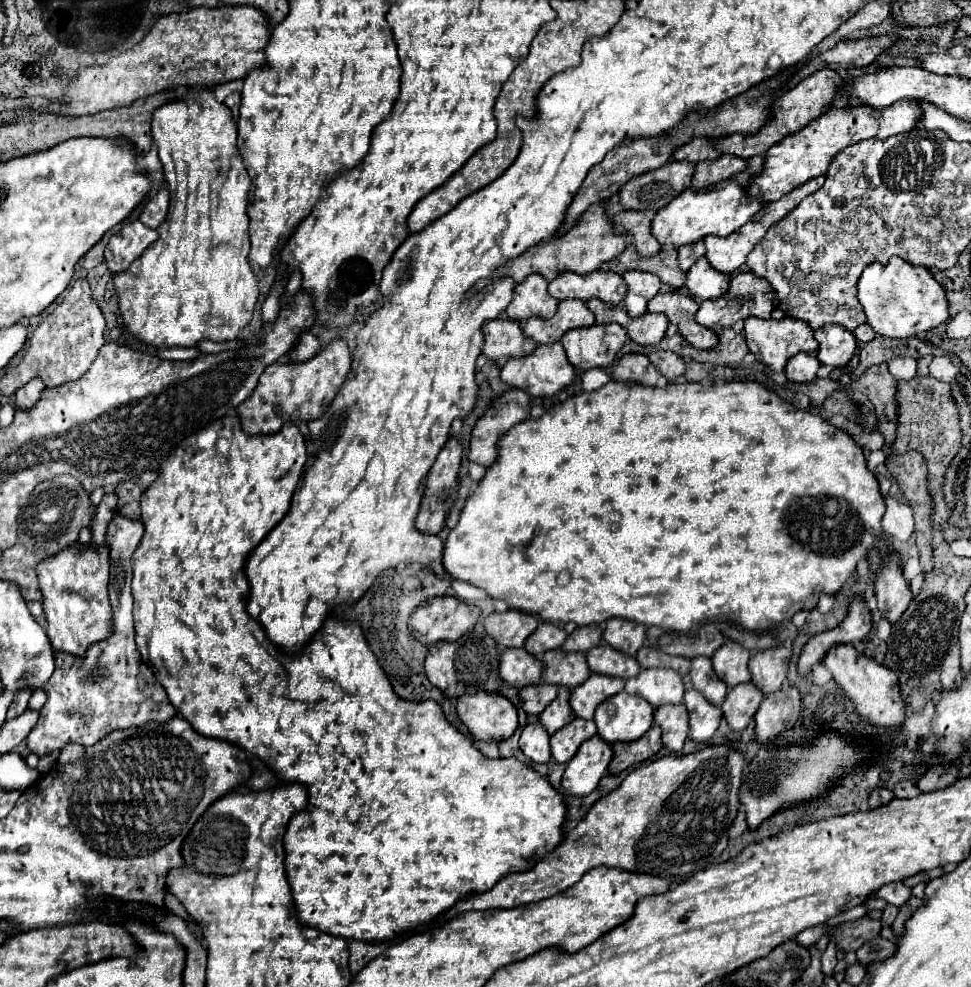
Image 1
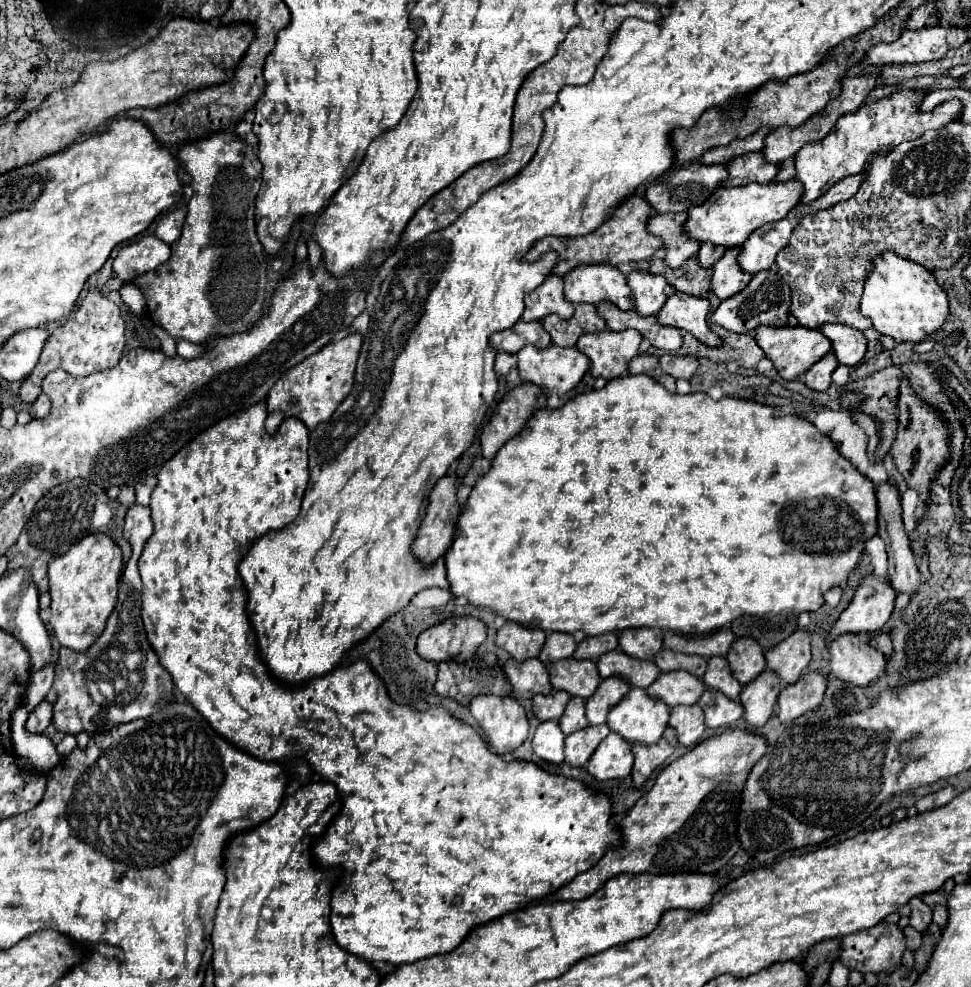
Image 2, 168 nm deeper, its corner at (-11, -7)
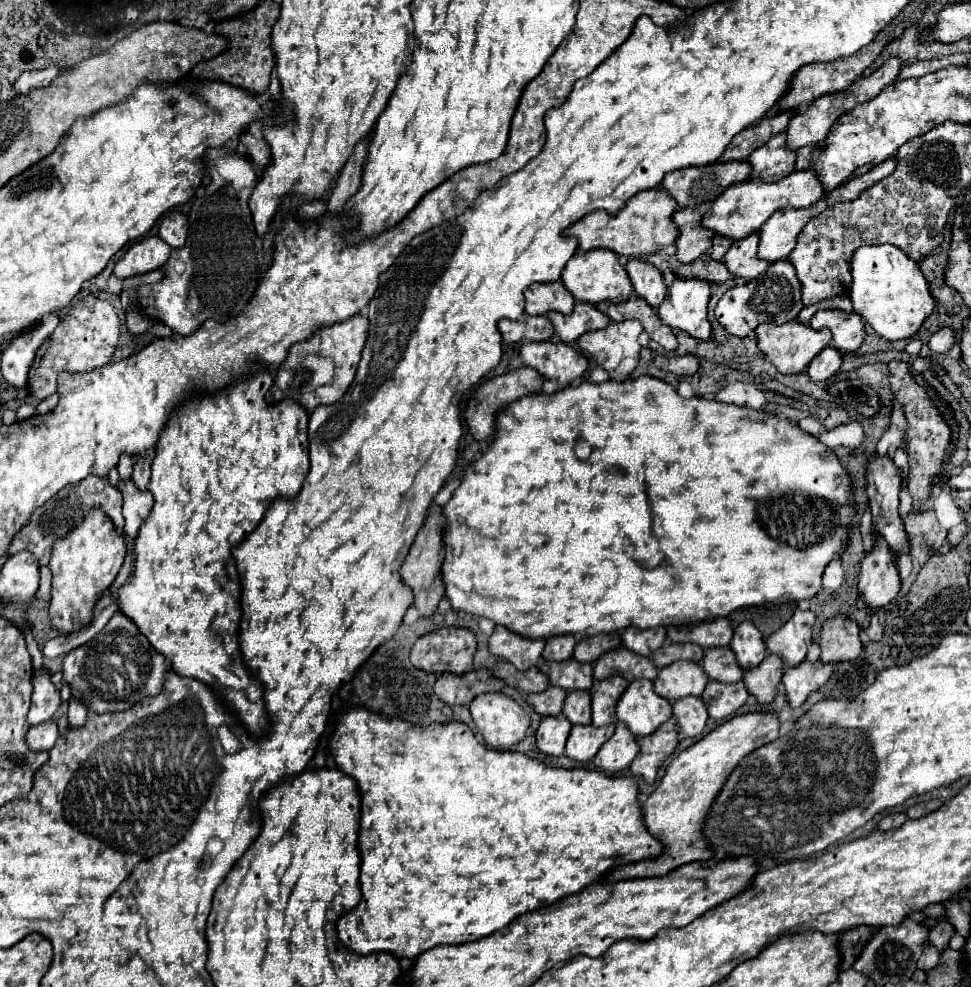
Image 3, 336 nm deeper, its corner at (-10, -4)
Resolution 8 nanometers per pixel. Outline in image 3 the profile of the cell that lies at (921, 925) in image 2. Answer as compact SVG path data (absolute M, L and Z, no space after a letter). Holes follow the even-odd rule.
M941 919L937 925L931 927L931 937L929 939L931 939L931 945L941 951L943 947L947 947L951 935L953 935L953 927L945 919Z

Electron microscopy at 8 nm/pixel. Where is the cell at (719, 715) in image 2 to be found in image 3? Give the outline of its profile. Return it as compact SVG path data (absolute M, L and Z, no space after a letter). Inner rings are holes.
M709 681L701 699L707 705L709 717L713 717L715 721L723 721L729 719L737 713L739 707L745 705L749 693L743 687L743 683L717 683L717 681Z

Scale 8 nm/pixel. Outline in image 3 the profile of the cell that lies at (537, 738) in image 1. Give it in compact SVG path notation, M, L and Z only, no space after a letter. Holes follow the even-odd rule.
M563 715L545 717L539 729L535 731L537 749L547 755L563 755L569 731L571 731L571 723Z

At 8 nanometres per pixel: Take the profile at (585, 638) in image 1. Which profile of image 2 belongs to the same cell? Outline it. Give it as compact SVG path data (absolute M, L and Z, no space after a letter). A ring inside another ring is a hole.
M608 632L604 636L594 636L594 638L584 638L576 652L574 658L576 660L598 660L602 654L610 652L618 648L618 636L614 632Z

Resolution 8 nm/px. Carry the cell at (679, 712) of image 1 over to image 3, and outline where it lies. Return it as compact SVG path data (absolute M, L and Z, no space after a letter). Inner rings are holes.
M683 697L673 703L677 717L677 733L681 737L699 737L707 723L707 709L701 697Z

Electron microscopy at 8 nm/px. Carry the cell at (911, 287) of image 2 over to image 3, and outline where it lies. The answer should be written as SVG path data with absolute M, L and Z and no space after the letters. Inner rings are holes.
M871 245L859 247L851 259L851 303L881 337L889 341L911 339L923 321L935 309L935 297L929 291L929 281L921 273L919 265L909 259L895 245Z

